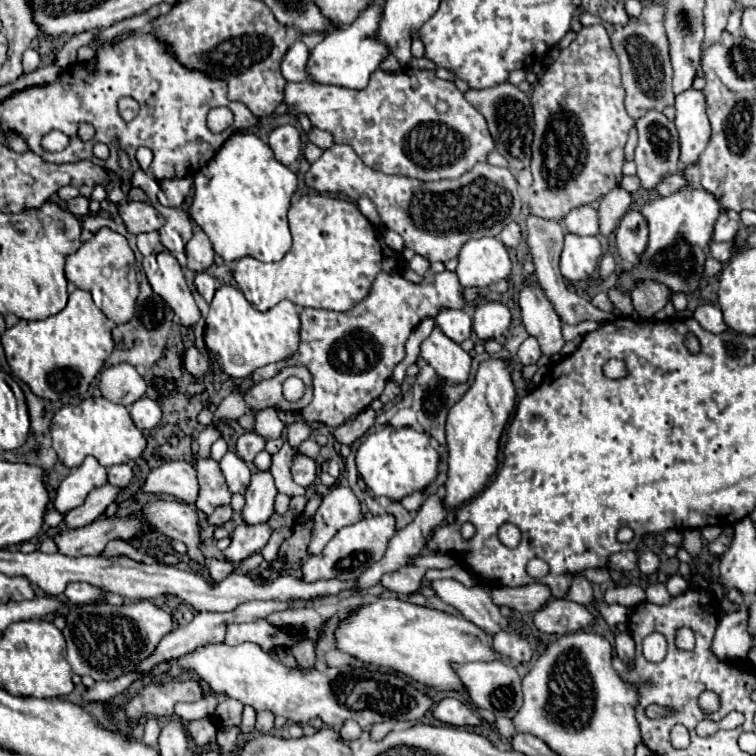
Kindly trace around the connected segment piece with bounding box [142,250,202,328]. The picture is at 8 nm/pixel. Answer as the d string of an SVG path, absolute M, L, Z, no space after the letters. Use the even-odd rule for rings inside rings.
M164 250L160 254L144 256L142 266L144 266L144 272L146 272L154 292L162 296L162 290L166 290L166 294L164 294L166 304L180 318L182 326L192 328L202 318L202 314L182 276L178 260L170 252Z

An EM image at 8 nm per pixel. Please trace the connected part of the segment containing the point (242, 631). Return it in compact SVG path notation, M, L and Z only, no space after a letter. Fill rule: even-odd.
M258 618L254 622L244 622L244 624L228 624L226 628L226 640L224 644L228 646L236 646L242 642L254 642L258 644L262 650L270 650L274 646L292 646L296 640L300 638L300 634L294 632L286 632L282 628L276 628L272 624L268 624L264 618Z

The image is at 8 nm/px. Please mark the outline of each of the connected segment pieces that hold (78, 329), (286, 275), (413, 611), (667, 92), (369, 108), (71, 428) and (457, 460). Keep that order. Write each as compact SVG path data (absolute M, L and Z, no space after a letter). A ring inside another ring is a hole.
M74 290L66 308L46 320L20 320L2 336L6 360L30 390L50 402L70 404L82 400L86 386L96 378L106 358L112 354L114 342L110 330L104 326L104 314L94 306L90 292Z
M306 194L288 210L288 222L292 232L292 248L280 262L264 264L258 262L252 256L244 256L236 262L234 278L238 282L238 288L246 296L246 300L260 312L266 312L268 308L276 306L280 300L288 298L290 302L298 306L310 306L310 308L324 308L324 310L336 310L346 312L354 308L362 298L368 296L370 284L376 278L378 272L392 272L399 274L402 271L398 266L400 259L397 252L386 246L382 235L374 230L374 226L366 220L366 216L358 210L354 202L332 198L332 196L320 196L320 194Z
M378 598L360 606L338 624L334 640L338 650L362 662L394 668L420 684L440 690L462 688L460 680L456 680L456 672L450 668L450 662L498 658L498 654L490 648L490 636L472 622L434 608L416 606L400 598Z
M652 2L644 8L640 18L630 18L622 28L612 34L612 48L618 54L622 70L622 86L626 90L626 112L640 118L648 110L664 110L674 104L672 92L672 64L668 58L668 40L664 32L664 4Z
M406 68L402 72L388 74L384 70L376 70L370 78L368 88L350 90L342 86L326 86L316 82L298 82L286 84L284 104L288 106L288 114L300 116L306 114L312 126L326 130L334 136L336 144L348 144L362 158L366 166L372 170L380 170L384 174L408 176L418 180L442 180L442 178L460 178L468 172L476 162L484 162L488 152L494 150L492 136L488 132L484 116L464 98L464 94L456 88L454 82L440 80L432 70L416 70ZM444 100L448 104L446 114L436 112L436 102Z
M102 396L98 398L86 398L80 404L70 404L60 408L52 418L52 442L58 458L68 468L78 468L84 460L84 456L94 456L102 466L114 466L114 464L126 464L136 460L144 448L146 438L144 434L134 426L130 412L122 404L114 404Z
M488 358L480 362L476 378L468 392L450 408L446 418L446 438L448 438L448 480L444 500L448 506L456 508L468 498L476 496L498 466L498 442L502 430L510 418L516 404L516 390L510 376L508 362L502 358Z

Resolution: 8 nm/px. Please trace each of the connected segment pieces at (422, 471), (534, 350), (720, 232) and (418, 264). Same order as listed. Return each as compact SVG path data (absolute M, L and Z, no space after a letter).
M392 428L372 432L356 452L358 474L374 496L402 500L404 496L424 490L438 474L438 452L430 444L430 436L414 428Z
M528 336L522 346L518 348L518 358L522 364L536 364L536 360L540 358L542 350L540 350L540 344L534 336Z
M726 210L720 214L716 226L714 226L714 234L712 234L712 240L714 242L730 242L734 238L734 234L738 232L740 228L740 216L738 212L732 212L732 210Z
M415 255L411 261L407 263L407 266L416 274L420 274L420 276L424 276L428 270L430 270L430 262L424 258L424 256Z

